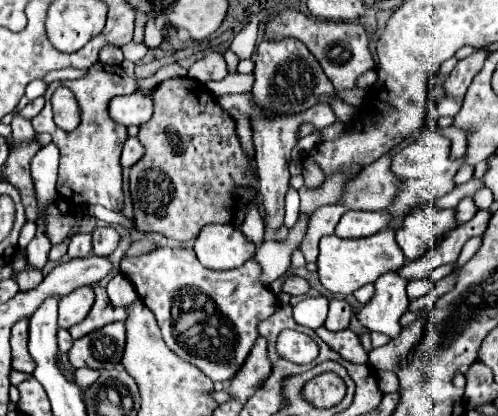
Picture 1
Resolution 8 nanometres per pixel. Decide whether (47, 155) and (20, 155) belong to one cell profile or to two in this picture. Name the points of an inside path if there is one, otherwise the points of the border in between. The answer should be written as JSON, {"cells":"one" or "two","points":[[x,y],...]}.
{"cells":"two","points":[[41,145],[38,153],[32,158],[30,171],[34,186],[36,187],[37,203],[42,210]]}

